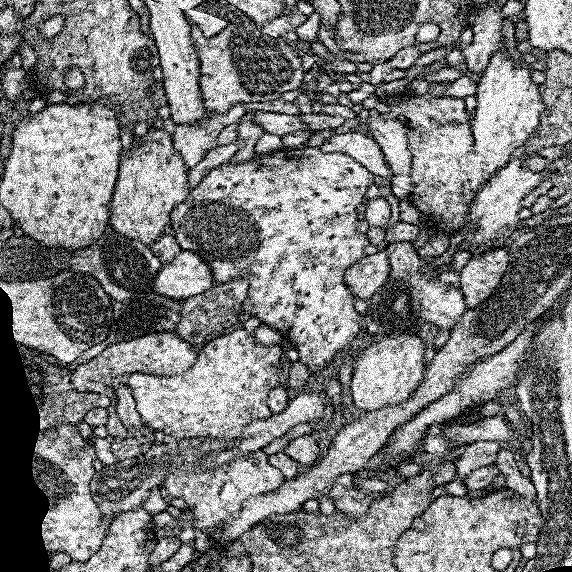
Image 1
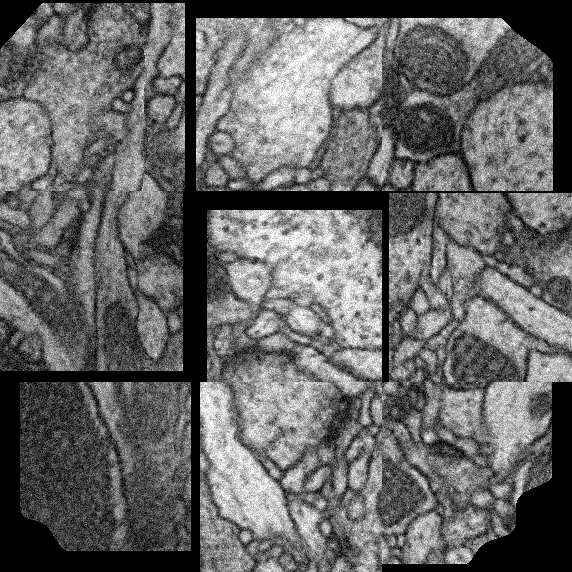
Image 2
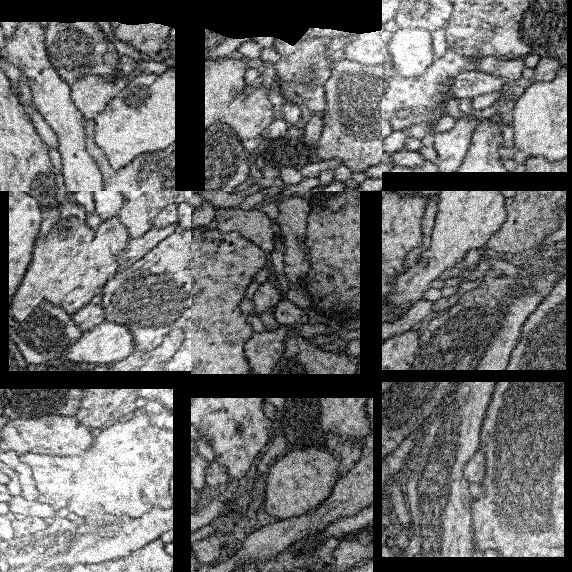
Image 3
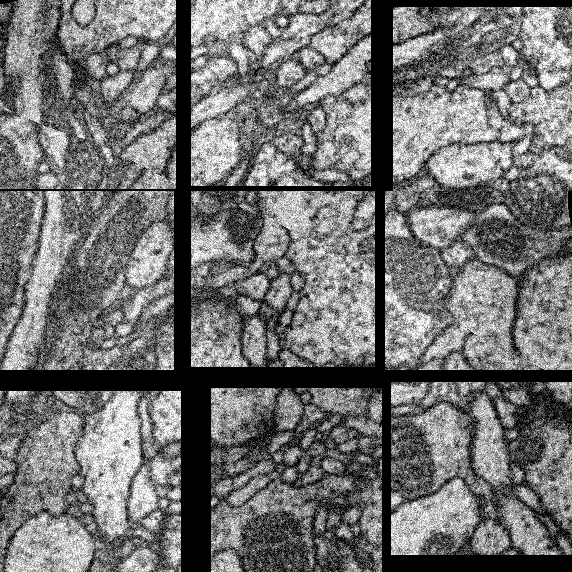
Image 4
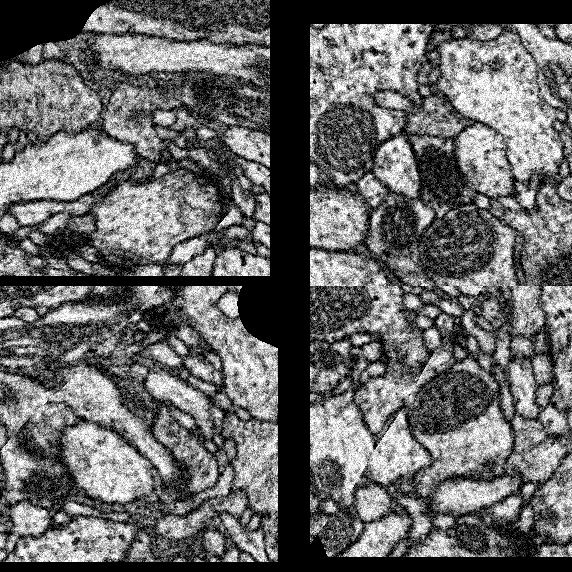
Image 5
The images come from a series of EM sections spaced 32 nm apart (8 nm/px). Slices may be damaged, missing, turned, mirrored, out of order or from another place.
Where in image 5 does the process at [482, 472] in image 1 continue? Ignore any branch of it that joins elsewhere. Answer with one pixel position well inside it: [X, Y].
[198, 365]

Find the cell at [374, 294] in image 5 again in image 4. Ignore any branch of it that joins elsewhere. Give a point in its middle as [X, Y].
[271, 532]

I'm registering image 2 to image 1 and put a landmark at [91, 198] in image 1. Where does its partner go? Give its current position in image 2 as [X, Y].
[487, 163]

